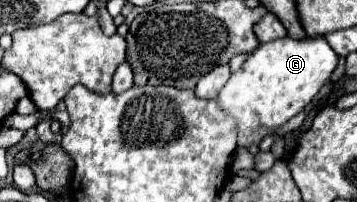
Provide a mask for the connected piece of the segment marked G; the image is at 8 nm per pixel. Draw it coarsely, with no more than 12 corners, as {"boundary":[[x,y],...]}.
{"boundary":[[323,37],[261,43],[221,89],[239,147],[259,145],[329,81]]}

